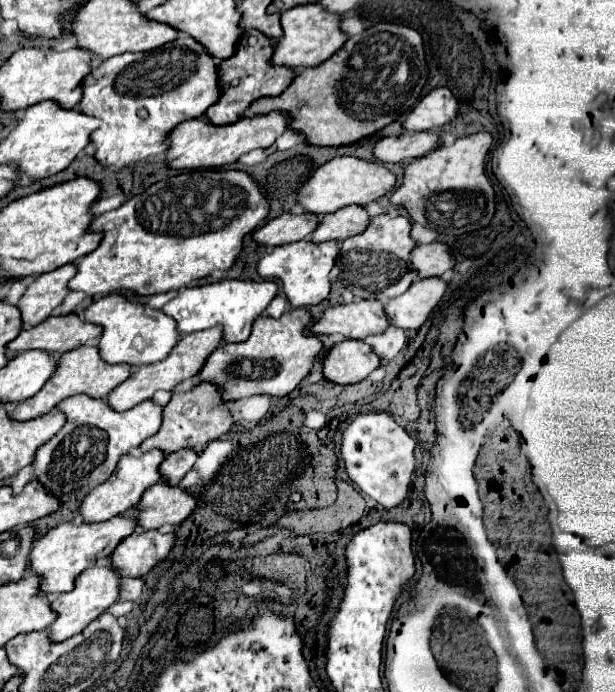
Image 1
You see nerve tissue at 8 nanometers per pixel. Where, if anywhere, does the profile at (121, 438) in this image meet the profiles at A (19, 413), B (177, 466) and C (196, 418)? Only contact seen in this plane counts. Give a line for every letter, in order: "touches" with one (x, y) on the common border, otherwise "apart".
A: touches (80, 394)
B: apart
C: touches (154, 433)

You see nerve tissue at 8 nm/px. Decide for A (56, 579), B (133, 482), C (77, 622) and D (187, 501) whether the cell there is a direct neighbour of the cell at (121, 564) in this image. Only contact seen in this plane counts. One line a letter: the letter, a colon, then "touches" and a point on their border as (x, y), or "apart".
A: touches (119, 542)
B: apart
C: touches (113, 570)
D: touches (147, 529)

